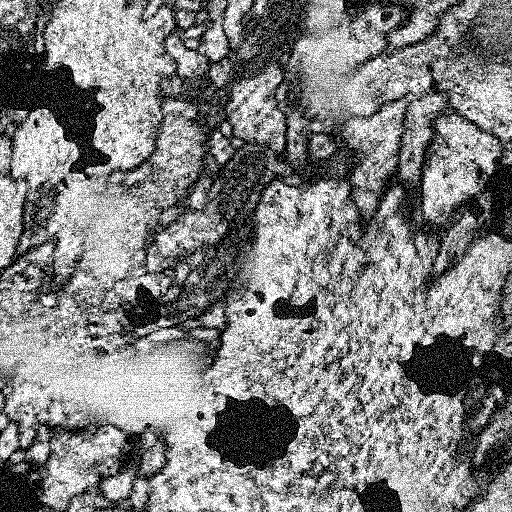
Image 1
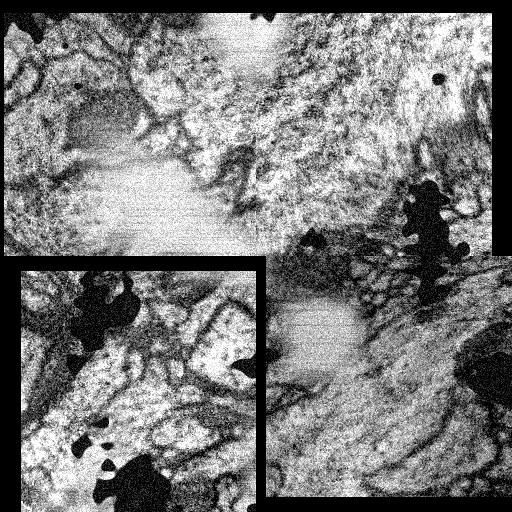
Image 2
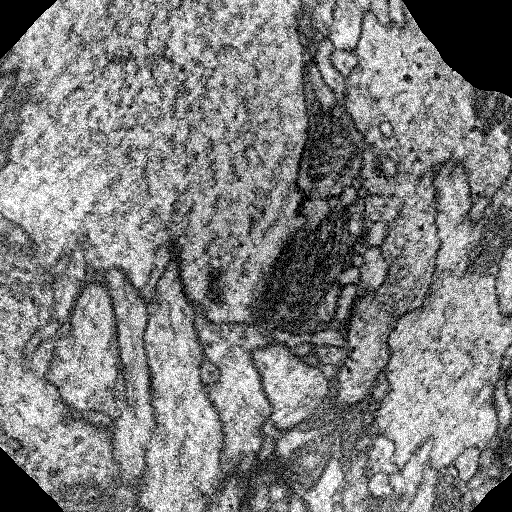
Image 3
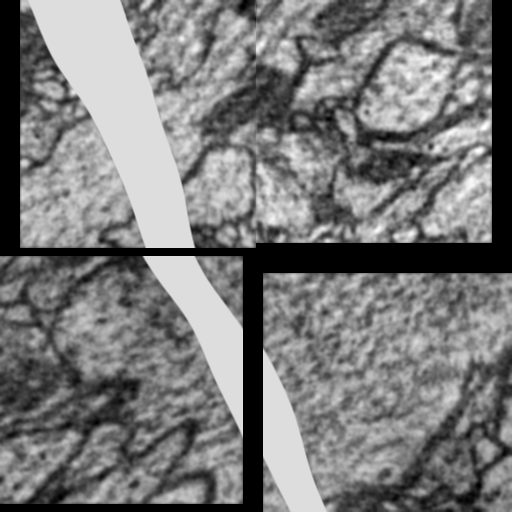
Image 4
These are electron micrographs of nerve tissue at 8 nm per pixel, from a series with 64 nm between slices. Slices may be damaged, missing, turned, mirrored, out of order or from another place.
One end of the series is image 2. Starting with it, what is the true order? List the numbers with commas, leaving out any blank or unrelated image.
2, 4, 3, 1

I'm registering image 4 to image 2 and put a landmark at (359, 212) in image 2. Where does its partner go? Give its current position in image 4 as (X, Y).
(388, 468)

